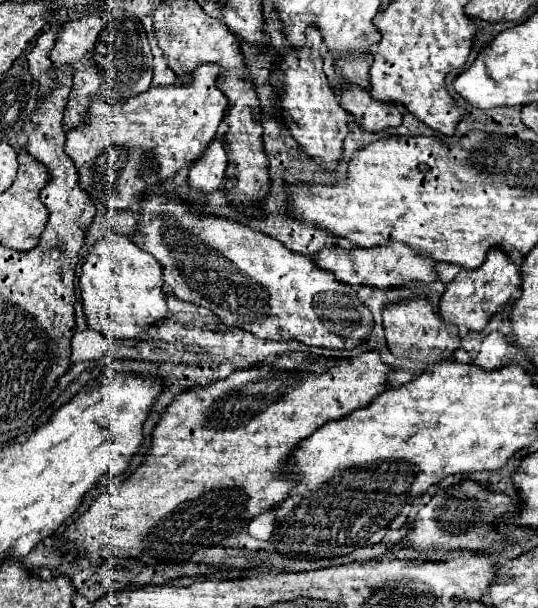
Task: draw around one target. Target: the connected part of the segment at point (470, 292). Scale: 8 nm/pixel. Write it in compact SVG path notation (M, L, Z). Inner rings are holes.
M491 249L487 261L479 269L473 271L461 269L459 275L451 283L447 283L447 289L439 303L439 315L447 325L455 327L463 325L469 331L483 331L491 315L499 307L503 307L519 287L521 287L519 263L511 261L501 249Z

